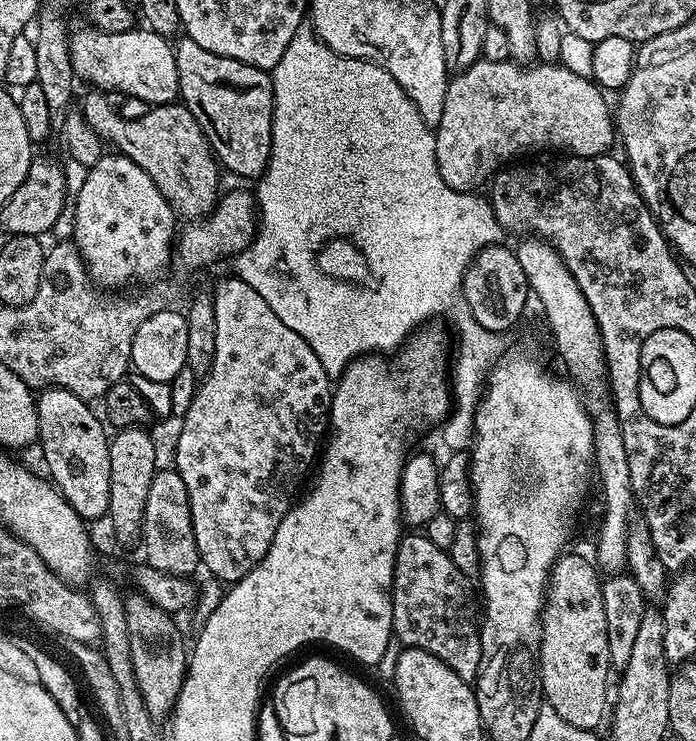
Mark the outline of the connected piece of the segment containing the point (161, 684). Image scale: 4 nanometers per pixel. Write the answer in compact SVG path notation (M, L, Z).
M143 594L124 596L126 626L130 638L130 658L133 660L133 676L145 702L149 716L155 722L167 721L176 698L182 690L184 676L188 672L189 649L176 629L169 613L163 612Z

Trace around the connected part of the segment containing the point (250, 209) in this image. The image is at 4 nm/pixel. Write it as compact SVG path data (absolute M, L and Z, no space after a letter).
M232 188L217 199L216 207L206 222L188 222L179 229L174 241L174 256L188 268L200 268L212 264L223 256L235 258L239 252L252 245L258 227L256 197L244 188Z

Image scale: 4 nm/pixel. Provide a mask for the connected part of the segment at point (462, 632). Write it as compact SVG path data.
M404 534L401 535L400 545L396 551L396 561L394 562L394 570L392 571L392 631L395 639L401 640L404 648L417 648L418 650L426 650L430 654L434 654L434 658L438 658L442 662L446 662L446 666L450 666L450 670L454 670L458 674L458 678L472 682L475 681L480 663L482 662L482 646L480 645L480 625L478 623L478 600L472 597L472 588L474 592L474 584L469 577L462 574L462 570L458 570L458 566L454 566L451 555L445 549L434 546L434 542L430 542L430 538L423 534Z

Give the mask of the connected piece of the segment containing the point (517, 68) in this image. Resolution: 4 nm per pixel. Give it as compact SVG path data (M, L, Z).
M481 58L476 64L470 66L464 72L455 73L449 79L446 90L446 106L442 106L442 118L436 133L436 157L438 158L438 174L442 174L442 182L459 192L476 192L479 184L487 185L492 177L505 167L509 162L515 161L523 152L536 152L539 148L556 148L552 150L563 150L565 153L574 156L602 156L609 151L608 148L614 144L614 112L608 108L608 100L605 89L601 88L595 80L587 75L579 76L572 68L563 68L563 63L545 64L541 62L533 63L531 66L517 64L515 62L505 62L503 64L490 64Z

